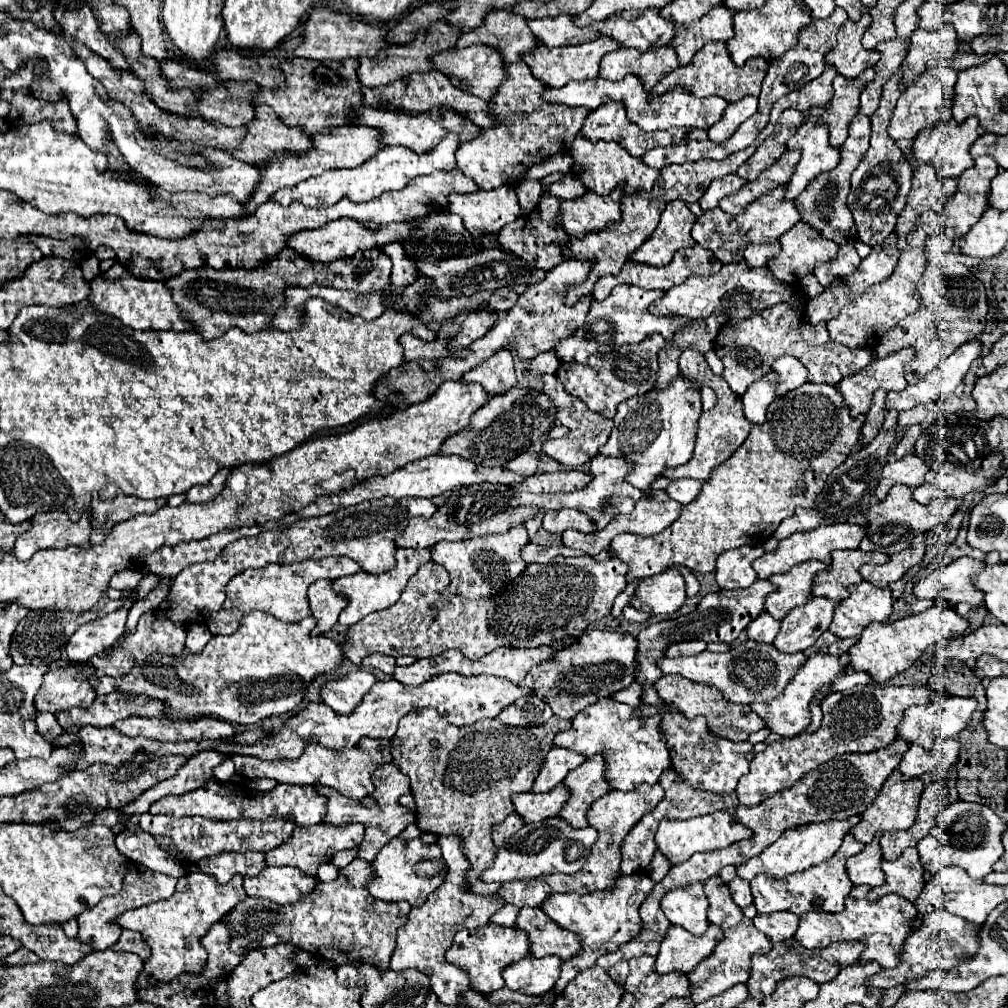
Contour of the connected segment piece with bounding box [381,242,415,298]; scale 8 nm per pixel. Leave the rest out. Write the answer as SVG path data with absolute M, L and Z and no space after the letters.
M389 242L385 246L381 246L381 250L385 254L389 254L389 258L393 260L393 272L391 272L391 286L384 292L386 297L397 298L403 293L403 288L413 282L415 276L415 264L409 262L409 258L405 258L405 254L401 254L401 246L397 246L397 242Z

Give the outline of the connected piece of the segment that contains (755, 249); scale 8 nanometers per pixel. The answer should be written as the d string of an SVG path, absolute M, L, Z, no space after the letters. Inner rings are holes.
M779 242L775 244L753 244L753 246L747 246L745 248L745 262L751 266L751 268L757 268L757 266L767 266L769 258L773 258L779 250Z

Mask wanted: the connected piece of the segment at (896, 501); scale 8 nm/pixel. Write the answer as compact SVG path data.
M893 486L887 494L887 498L875 506L871 506L867 512L865 512L865 518L867 518L867 534L863 536L859 548L865 550L865 552L883 552L883 554L895 554L895 552L901 552L905 550L913 538L921 532L929 532L931 528L947 522L955 510L959 508L961 500L957 498L937 498L933 500L931 504L923 506L919 502L915 502L911 498L911 490L907 486Z

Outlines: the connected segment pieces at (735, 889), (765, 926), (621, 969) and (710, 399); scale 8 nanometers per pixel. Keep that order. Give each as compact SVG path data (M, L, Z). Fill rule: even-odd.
M736 877L730 883L728 888L734 902L744 908L753 903L753 897L751 895L750 883L747 880Z
M777 912L777 914L757 914L753 918L753 924L759 932L763 932L773 944L785 942L795 936L799 926L799 916L789 912Z
M625 960L617 962L617 964L609 970L609 976L611 976L615 982L619 982L619 984L623 984L623 982L625 982L627 974L629 974L629 966L627 966L627 962L625 962Z
M706 385L702 386L701 396L702 396L702 410L703 411L708 411L712 409L717 403L716 394L710 387Z

